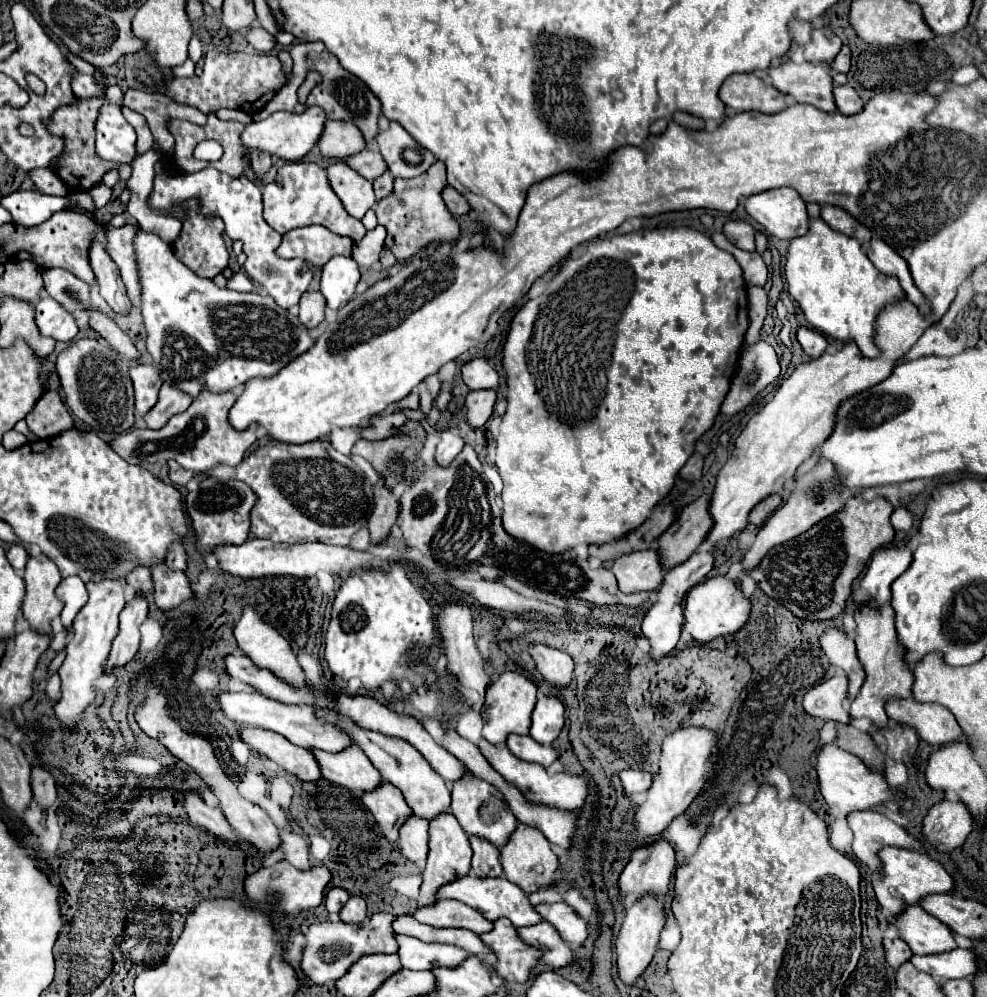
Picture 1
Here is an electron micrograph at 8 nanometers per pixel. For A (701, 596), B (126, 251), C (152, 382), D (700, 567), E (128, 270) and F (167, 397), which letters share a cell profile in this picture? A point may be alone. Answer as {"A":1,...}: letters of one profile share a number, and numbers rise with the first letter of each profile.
{"A":1,"B":2,"C":3,"D":4,"E":2,"F":5}

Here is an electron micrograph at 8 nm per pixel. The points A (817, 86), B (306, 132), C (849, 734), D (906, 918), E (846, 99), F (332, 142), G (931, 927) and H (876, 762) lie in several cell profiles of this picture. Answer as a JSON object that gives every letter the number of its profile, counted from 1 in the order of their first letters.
{"A":1,"B":2,"C":3,"D":4,"E":5,"F":6,"G":4,"H":3}

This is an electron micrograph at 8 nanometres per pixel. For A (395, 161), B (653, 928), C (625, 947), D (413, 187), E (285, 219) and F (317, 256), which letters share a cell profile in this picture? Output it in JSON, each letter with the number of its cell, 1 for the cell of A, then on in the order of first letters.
{"A":1,"B":2,"C":2,"D":3,"E":4,"F":5}

